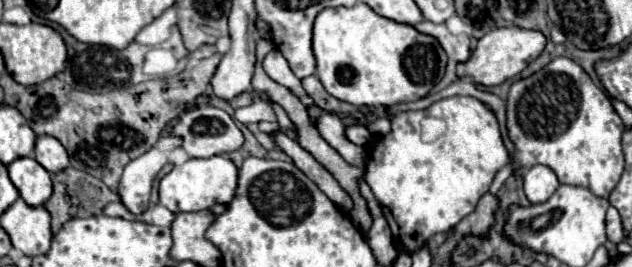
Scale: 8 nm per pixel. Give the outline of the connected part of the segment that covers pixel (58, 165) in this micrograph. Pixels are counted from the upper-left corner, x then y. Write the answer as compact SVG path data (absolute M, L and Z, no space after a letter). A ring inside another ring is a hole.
M40 136L36 140L36 148L34 148L32 158L42 168L46 168L50 174L58 174L68 168L68 154L66 154L64 146L52 136Z

